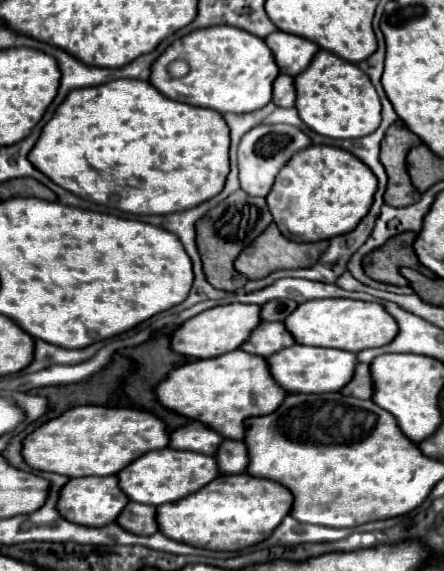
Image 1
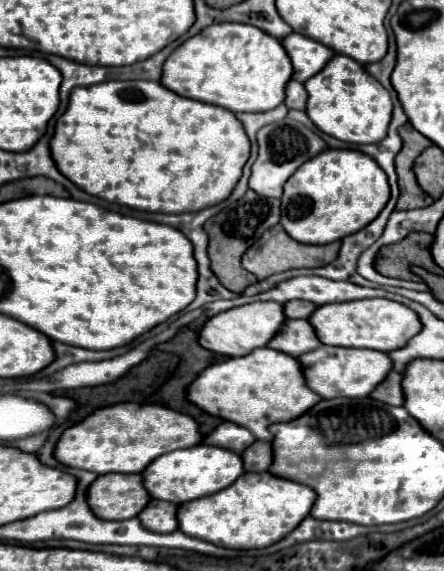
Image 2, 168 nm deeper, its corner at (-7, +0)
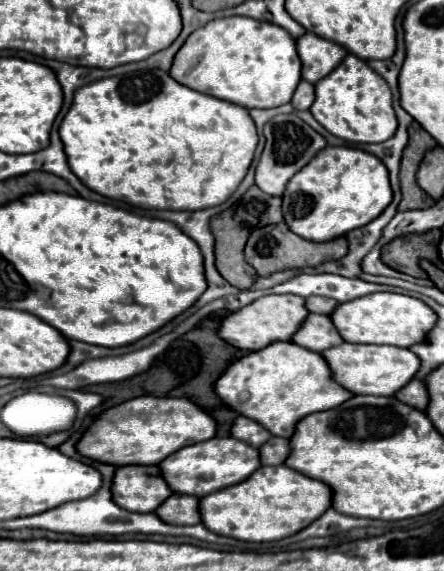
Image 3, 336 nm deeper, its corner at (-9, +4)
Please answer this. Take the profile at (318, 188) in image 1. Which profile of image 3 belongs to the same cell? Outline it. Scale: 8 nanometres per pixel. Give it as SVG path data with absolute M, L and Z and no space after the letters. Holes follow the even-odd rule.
M327 146L303 172L297 172L283 194L283 216L287 226L311 242L327 242L375 220L391 202L389 172L369 152L349 146Z

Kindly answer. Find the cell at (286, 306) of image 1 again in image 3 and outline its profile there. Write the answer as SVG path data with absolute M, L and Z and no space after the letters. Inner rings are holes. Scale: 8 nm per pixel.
M311 296L307 298L307 306L309 306L309 312L319 312L319 314L331 314L339 302L333 300L333 298L323 298L323 296Z

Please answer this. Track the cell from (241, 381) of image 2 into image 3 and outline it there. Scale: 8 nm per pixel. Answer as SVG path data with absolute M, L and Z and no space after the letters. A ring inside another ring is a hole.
M273 342L263 350L249 352L223 372L215 384L215 392L227 406L281 438L291 438L301 418L337 408L355 396L333 380L331 368L321 354L293 342Z

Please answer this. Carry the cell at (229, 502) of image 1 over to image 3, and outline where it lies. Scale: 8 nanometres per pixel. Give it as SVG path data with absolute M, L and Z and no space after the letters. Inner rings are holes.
M261 466L255 476L249 476L243 484L235 484L235 488L225 488L201 498L199 510L203 524L211 528L215 534L231 536L237 540L247 540L247 542L271 542L271 540L281 540L287 536L293 536L295 532L307 528L311 520L317 520L327 508L331 508L331 488L315 478L307 478L301 472L291 470L289 466Z

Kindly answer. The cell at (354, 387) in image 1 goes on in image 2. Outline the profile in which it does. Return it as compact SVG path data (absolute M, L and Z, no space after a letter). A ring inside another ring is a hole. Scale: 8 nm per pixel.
M395 370L389 372L389 376L369 394L373 400L381 400L391 406L403 404L403 392L401 392L401 376L397 376Z

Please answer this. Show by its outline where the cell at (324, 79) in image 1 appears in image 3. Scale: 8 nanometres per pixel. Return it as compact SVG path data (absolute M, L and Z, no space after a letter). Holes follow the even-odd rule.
M347 54L329 76L315 84L315 94L317 98L309 108L311 114L321 126L341 140L373 144L389 140L397 130L397 116L393 110L389 84L375 70L371 70L365 60L353 54Z

